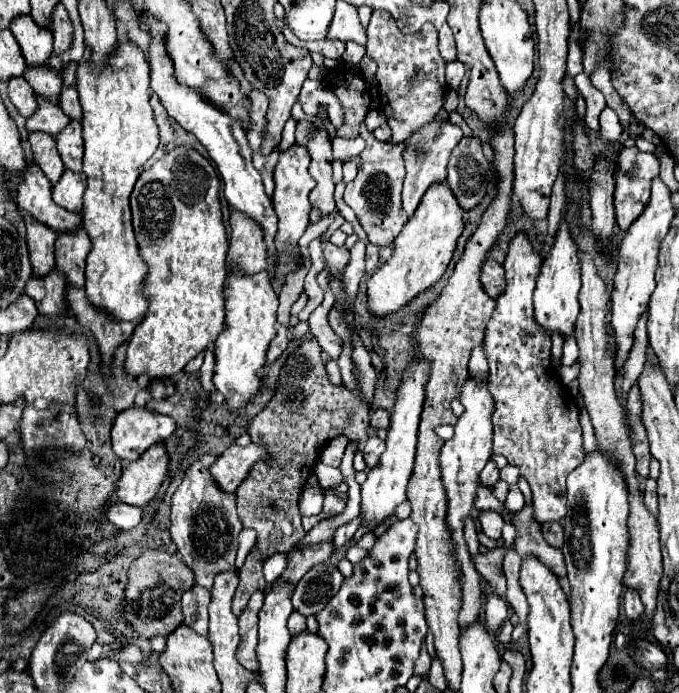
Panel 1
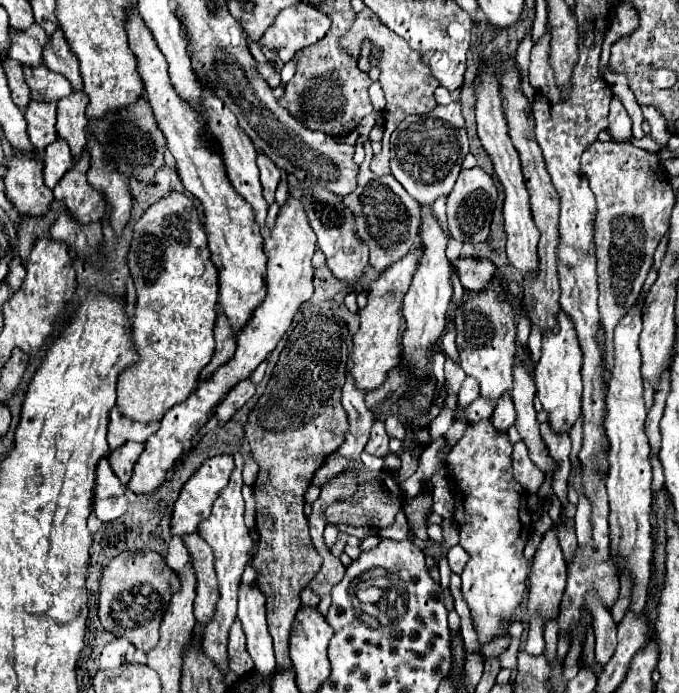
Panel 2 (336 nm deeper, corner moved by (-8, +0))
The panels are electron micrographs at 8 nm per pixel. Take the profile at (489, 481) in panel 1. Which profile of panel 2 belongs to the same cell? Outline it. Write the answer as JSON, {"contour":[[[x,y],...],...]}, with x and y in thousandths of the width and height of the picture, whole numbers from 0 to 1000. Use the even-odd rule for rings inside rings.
{"contour":[[[742,567],[730,587],[728,587],[728,596],[725,596],[725,610],[730,613],[730,619],[736,622],[745,622],[760,605],[760,590],[757,590],[757,582],[754,582],[754,570],[751,567]]]}

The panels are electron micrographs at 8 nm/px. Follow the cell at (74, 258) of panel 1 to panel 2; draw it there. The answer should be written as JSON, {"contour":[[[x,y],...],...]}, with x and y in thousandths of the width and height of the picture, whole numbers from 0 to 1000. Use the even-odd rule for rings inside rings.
{"contour":[[[124,212],[121,224],[109,227],[109,238],[80,270],[80,287],[97,293],[100,307],[109,316],[118,316],[121,322],[147,319],[156,304],[153,281],[127,261],[130,241],[133,241],[133,224],[130,212]]]}

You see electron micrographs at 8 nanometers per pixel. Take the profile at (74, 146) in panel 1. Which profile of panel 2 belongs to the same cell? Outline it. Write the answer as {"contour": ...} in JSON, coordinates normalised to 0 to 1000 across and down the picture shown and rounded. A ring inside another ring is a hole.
{"contour":[[[106,131],[85,149],[82,195],[100,203],[109,227],[118,227],[118,218],[127,209],[127,152],[130,140],[124,131]]]}

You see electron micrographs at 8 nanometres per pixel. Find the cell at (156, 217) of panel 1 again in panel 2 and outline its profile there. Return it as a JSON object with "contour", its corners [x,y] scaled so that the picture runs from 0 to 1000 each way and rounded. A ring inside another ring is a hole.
{"contour":[[[250,278],[215,302],[197,328],[197,348],[189,365],[189,385],[203,423],[197,455],[197,495],[206,506],[206,524],[191,530],[174,547],[174,593],[197,610],[236,608],[242,596],[289,561],[295,535],[315,509],[315,466],[321,443],[321,391],[309,377],[303,336],[292,316],[286,290],[268,278]]]}

